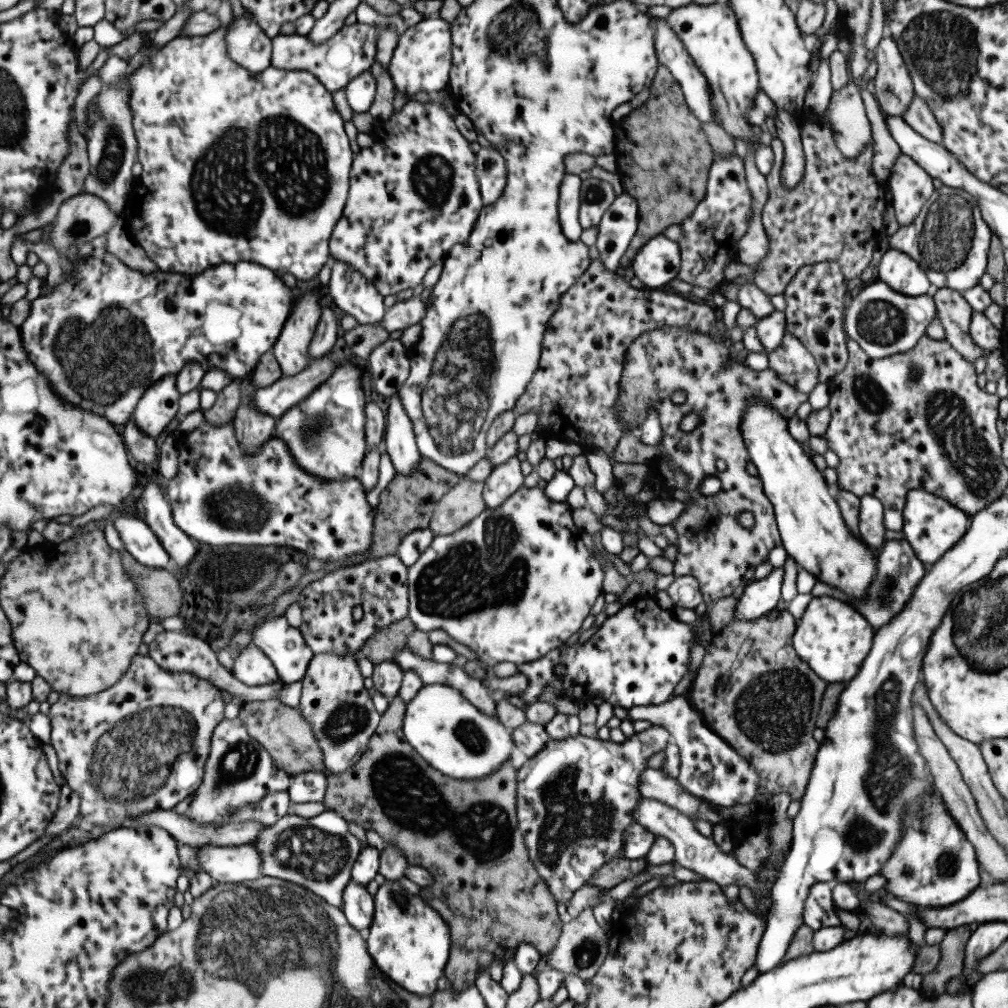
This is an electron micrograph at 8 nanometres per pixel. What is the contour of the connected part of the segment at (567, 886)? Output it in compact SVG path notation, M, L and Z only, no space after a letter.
M652 725L646 731L634 733L620 743L581 734L562 740L549 739L538 754L517 770L516 808L520 832L534 868L548 885L557 903L568 904L574 892L587 884L604 864L623 856L625 832L635 822L635 812L641 800L638 778L641 778L643 770L648 769L648 759L656 752L665 750L669 741L672 741L670 733L660 725Z

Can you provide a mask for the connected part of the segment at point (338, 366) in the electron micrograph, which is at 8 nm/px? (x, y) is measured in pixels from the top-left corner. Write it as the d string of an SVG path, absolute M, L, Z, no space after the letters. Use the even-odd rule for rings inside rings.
M358 359L335 360L333 373L319 384L307 397L292 405L280 416L278 425L275 426L273 436L284 440L291 457L297 465L308 474L319 480L348 480L359 474L362 461L368 455L368 445L365 439L365 408L366 394L362 389L363 365Z

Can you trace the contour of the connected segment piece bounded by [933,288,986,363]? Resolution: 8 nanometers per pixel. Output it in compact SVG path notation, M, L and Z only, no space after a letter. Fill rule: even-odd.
M939 288L933 295L933 300L946 333L945 340L971 363L982 355L986 356L983 348L974 344L968 332L974 311L962 293L949 288Z

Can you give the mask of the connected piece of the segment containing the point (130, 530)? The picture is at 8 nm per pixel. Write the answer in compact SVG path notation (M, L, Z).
M121 516L115 519L114 528L118 531L125 550L140 564L152 568L166 568L169 554L144 519Z

